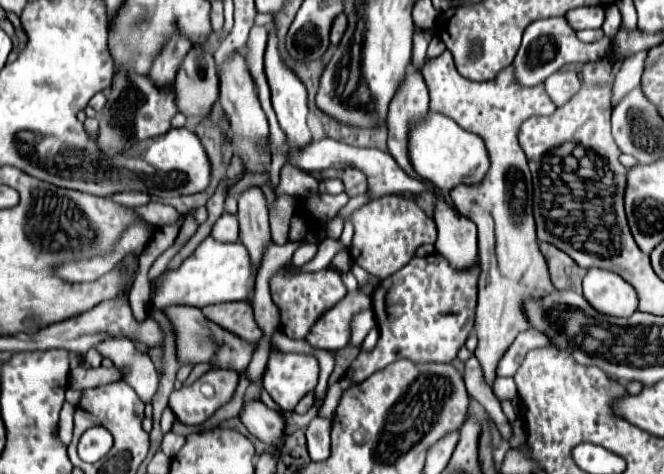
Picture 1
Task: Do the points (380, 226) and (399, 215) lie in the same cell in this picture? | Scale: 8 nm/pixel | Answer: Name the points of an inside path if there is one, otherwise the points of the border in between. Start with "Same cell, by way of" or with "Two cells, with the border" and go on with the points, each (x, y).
Same cell, by way of (391, 226)

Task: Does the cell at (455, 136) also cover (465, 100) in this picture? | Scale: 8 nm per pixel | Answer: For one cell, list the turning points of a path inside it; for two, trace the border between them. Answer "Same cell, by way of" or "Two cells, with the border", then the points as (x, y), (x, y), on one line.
Two cells, with the border (429, 109), (445, 114), (449, 119), (455, 120), (460, 125), (460, 128), (480, 136), (484, 141), (489, 158)

